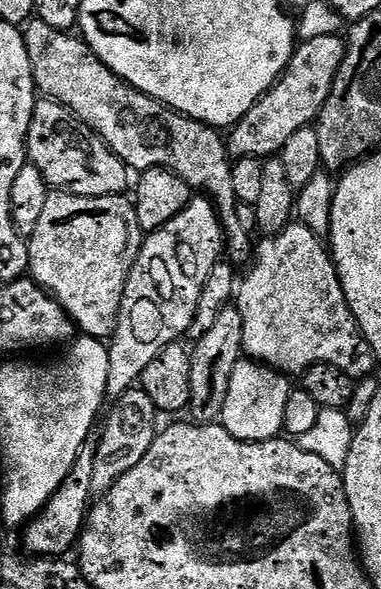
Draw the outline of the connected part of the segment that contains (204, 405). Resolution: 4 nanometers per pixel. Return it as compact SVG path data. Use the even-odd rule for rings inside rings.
M227 306L220 310L220 318L210 327L208 334L193 345L190 352L191 398L188 407L189 419L195 424L213 424L224 410L224 398L228 398L228 382L232 382L232 370L236 370L238 361L243 359L244 318L236 306Z

